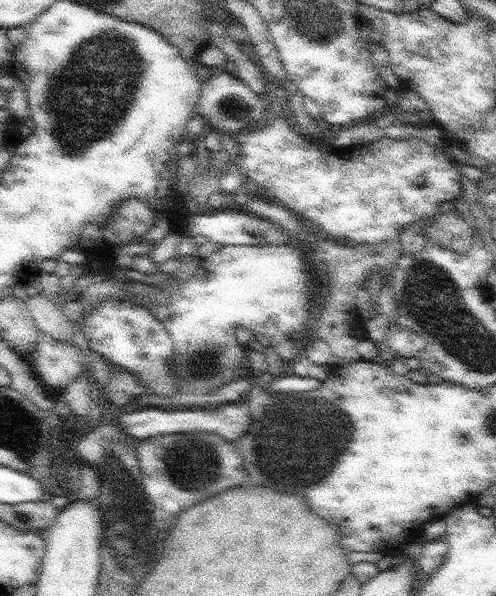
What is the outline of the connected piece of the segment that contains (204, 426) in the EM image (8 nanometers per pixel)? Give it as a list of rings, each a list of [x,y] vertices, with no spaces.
[[[233,403],[217,409],[205,409],[205,411],[161,411],[161,409],[145,409],[145,411],[133,411],[125,413],[119,419],[119,428],[127,434],[135,437],[137,441],[153,436],[162,436],[177,432],[211,432],[229,441],[238,443],[241,436],[249,430],[251,424],[251,411],[245,403]]]

